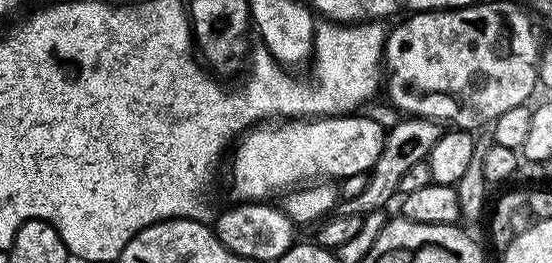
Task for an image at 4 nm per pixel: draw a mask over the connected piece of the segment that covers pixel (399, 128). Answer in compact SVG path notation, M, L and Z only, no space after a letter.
M407 117L384 134L381 156L374 163L368 174L364 192L351 199L343 199L337 207L338 214L343 216L368 215L369 212L384 210L387 203L398 194L401 178L415 164L426 160L433 145L437 143L443 132L442 124L432 119Z

